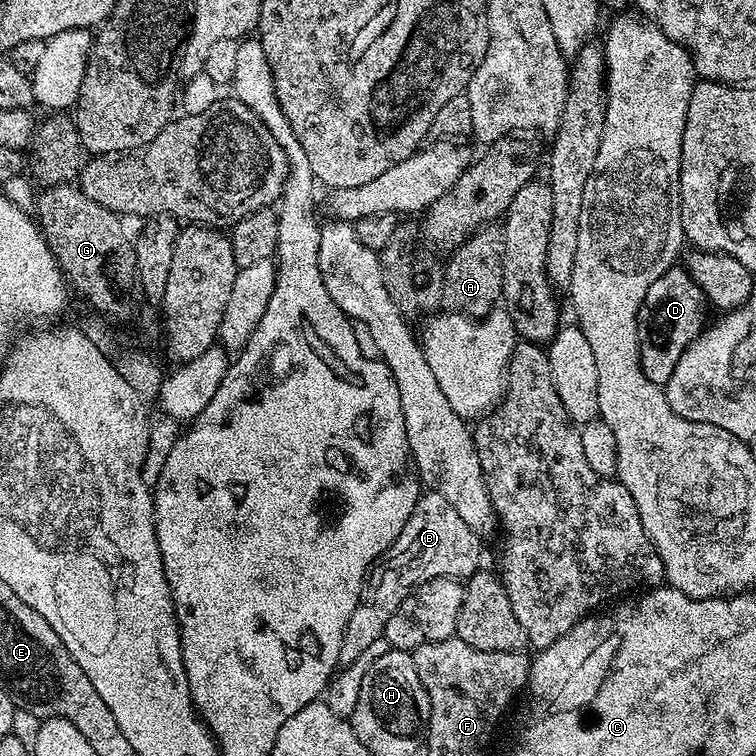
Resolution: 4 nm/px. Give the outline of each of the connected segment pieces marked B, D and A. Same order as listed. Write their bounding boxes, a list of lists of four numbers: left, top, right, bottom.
[[338,490,481,664],[636,266,705,386],[443,227,504,318]]

